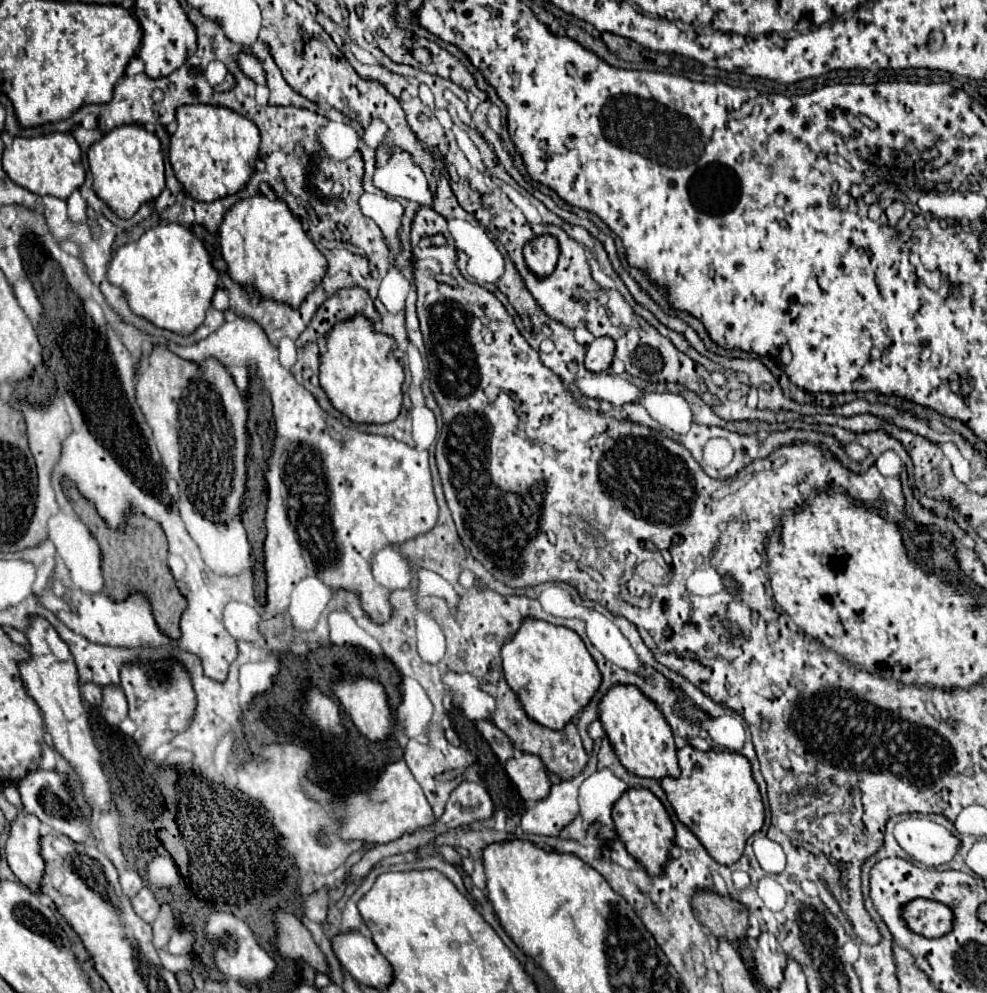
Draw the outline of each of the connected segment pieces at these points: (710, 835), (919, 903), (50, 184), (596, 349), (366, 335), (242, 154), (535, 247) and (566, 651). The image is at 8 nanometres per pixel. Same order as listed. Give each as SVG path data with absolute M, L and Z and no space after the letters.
M689 743L677 749L677 759L681 775L665 777L661 787L679 821L699 837L717 863L735 863L743 853L745 841L761 829L765 819L761 793L751 775L749 759L739 751L699 751Z
M915 899L907 903L903 907L903 919L907 921L909 929L923 937L943 937L955 923L951 907L929 899Z
M45 133L39 137L13 137L11 149L3 151L5 173L21 187L37 195L53 195L67 199L85 181L81 149L71 133Z
M597 337L589 343L585 355L585 367L593 373L607 371L615 357L615 341L611 337Z
M357 313L345 321L337 321L333 329L327 333L325 341L327 351L321 353L321 365L319 365L319 381L331 403L345 413L351 421L357 423L389 423L393 421L401 411L401 385L403 385L403 367L399 359L393 355L395 339L387 333L373 331L371 319Z
M181 105L177 107L177 131L171 135L171 147L169 147L169 161L173 165L173 171L177 179L183 183L183 189L187 195L199 201L215 201L223 195L237 193L251 177L253 165L259 155L259 129L255 123L251 123L247 117L231 111L229 107L219 107L219 105Z
M539 235L531 239L531 243L527 243L527 247L523 249L523 255L525 255L527 267L535 275L545 277L555 269L555 263L559 259L559 243L555 243L553 235Z
M535 617L521 621L519 631L503 645L501 657L505 681L519 695L525 713L549 729L563 729L589 703L601 683L599 667L581 637L569 627Z

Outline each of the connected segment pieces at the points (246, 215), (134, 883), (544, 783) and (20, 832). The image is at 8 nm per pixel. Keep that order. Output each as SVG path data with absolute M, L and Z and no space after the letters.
M255 195L239 199L223 217L219 241L229 275L237 283L253 287L263 297L283 301L291 307L301 305L301 301L321 283L327 269L325 257L303 231L299 217L295 217L289 205L279 197Z
M127 869L127 871L121 871L119 875L121 879L121 887L123 887L123 893L127 893L129 899L133 899L141 889L143 889L143 879L137 871L133 869Z
M517 753L505 765L507 775L517 785L519 795L525 801L547 799L547 791L551 791L551 783L545 771L543 761L531 753Z
M25 811L17 813L17 817L11 821L5 855L11 871L29 889L39 889L39 881L43 875L39 837L39 819Z

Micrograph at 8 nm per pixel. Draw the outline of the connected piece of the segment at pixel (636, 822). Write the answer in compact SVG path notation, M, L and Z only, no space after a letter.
M633 787L627 789L613 805L611 811L615 831L619 835L619 841L627 847L627 851L645 867L649 875L659 875L661 865L669 859L669 849L673 845L675 829L671 823L669 813L665 811L663 803L645 787Z

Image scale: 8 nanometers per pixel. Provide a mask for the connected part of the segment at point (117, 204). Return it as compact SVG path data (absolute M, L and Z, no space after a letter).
M121 125L105 133L87 151L89 169L93 173L95 193L119 215L131 217L141 203L153 201L165 189L163 153L155 133L143 125Z

